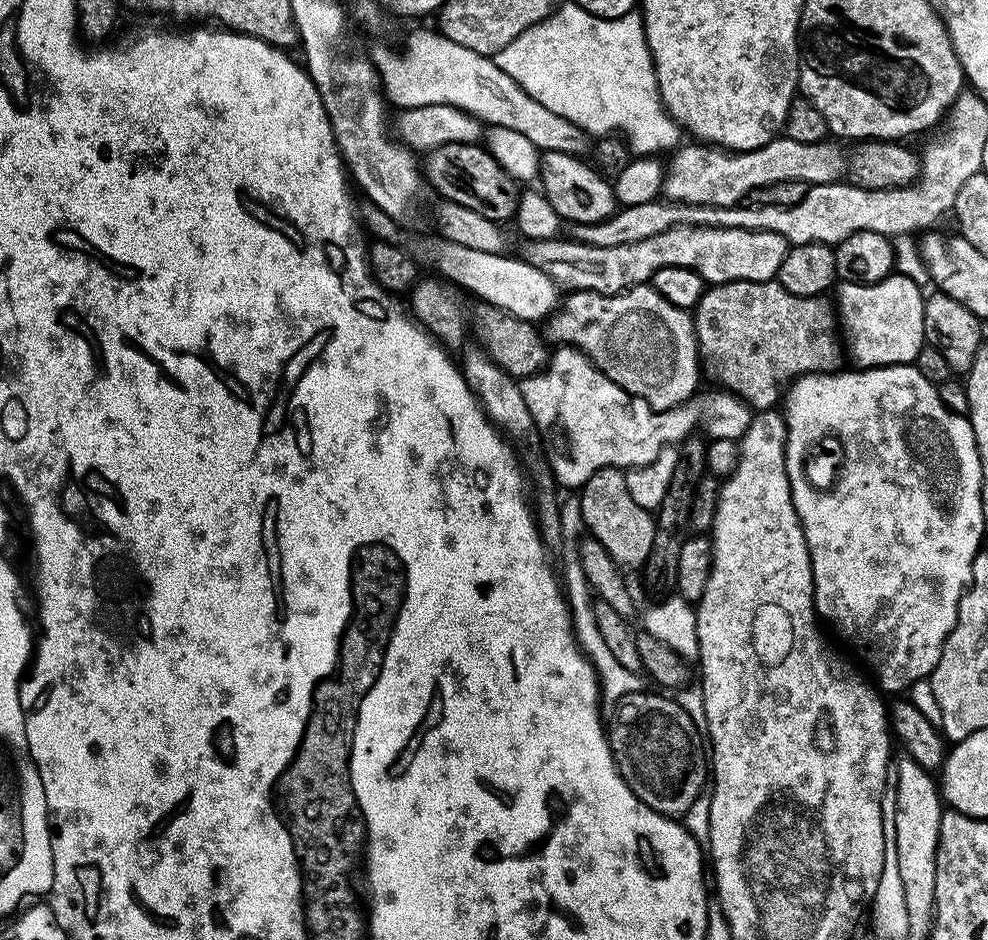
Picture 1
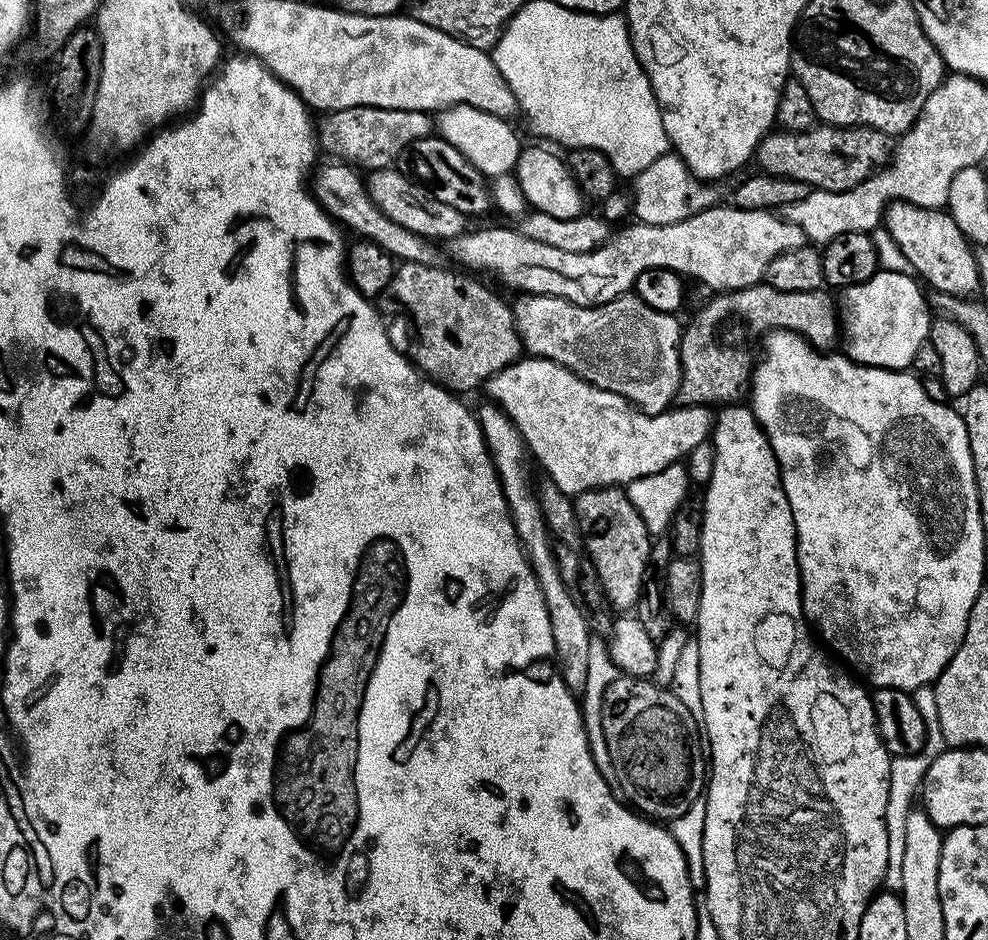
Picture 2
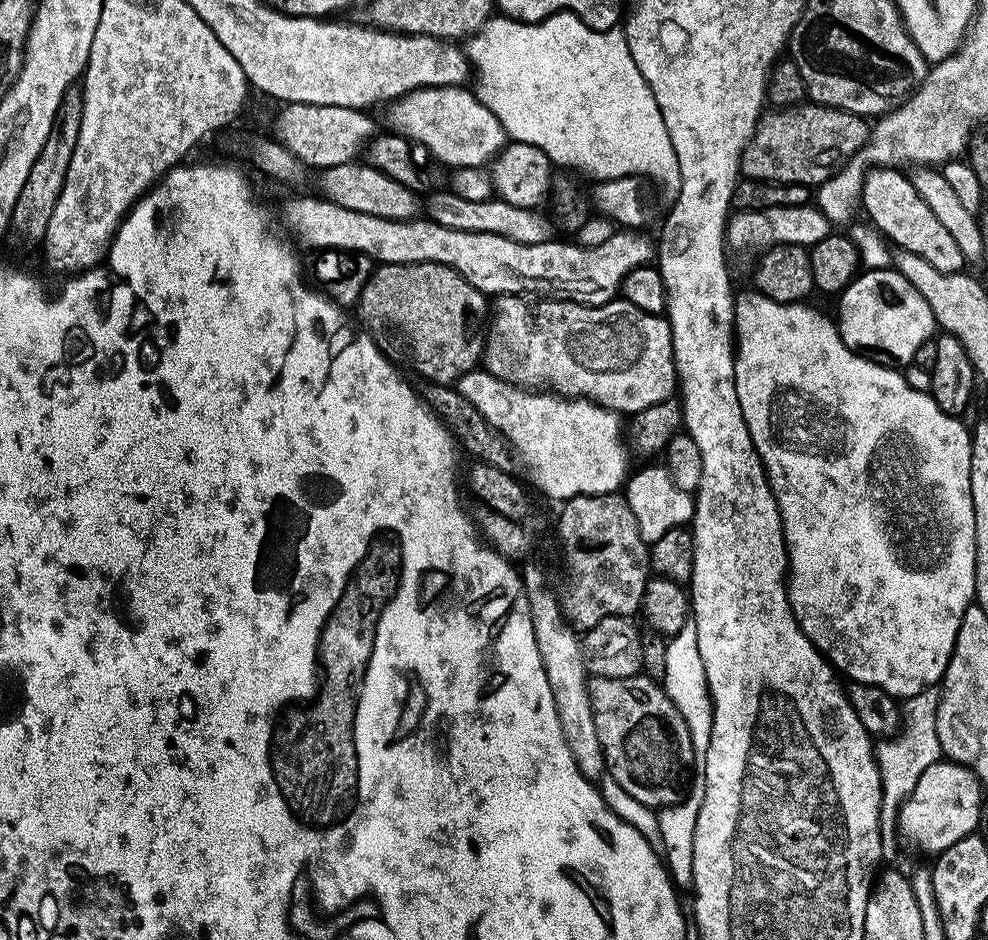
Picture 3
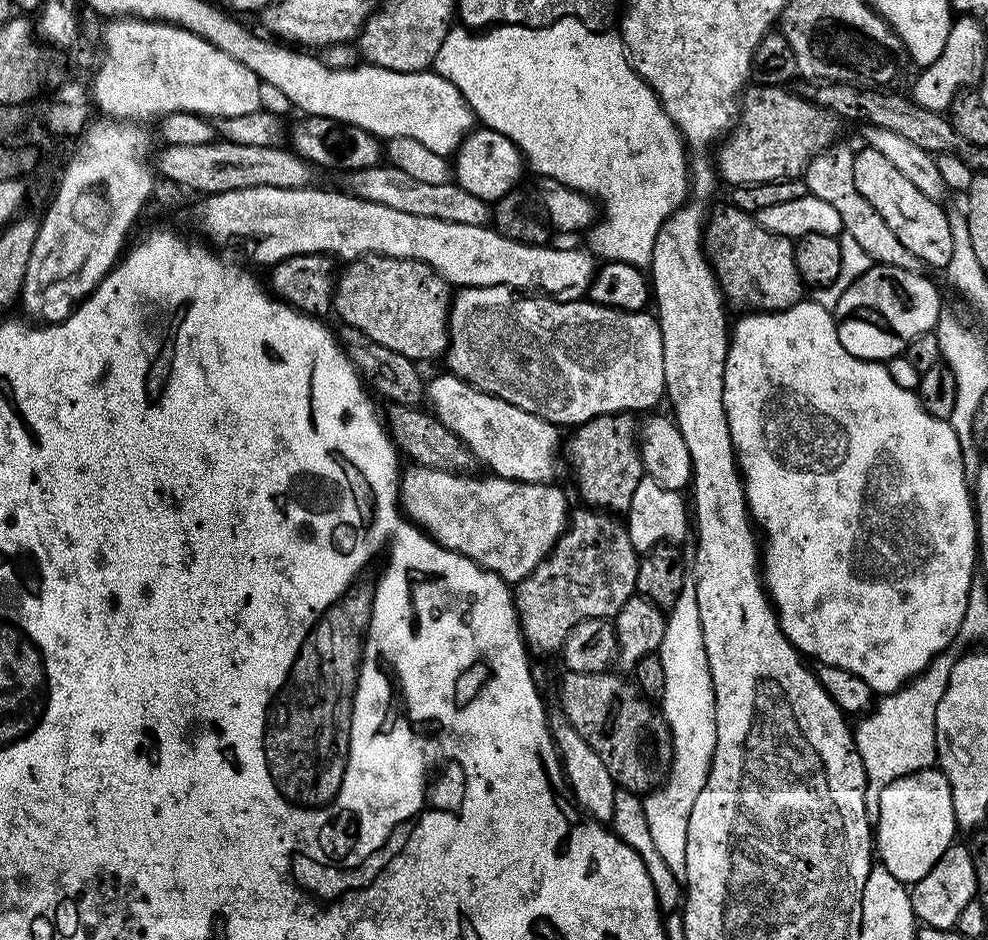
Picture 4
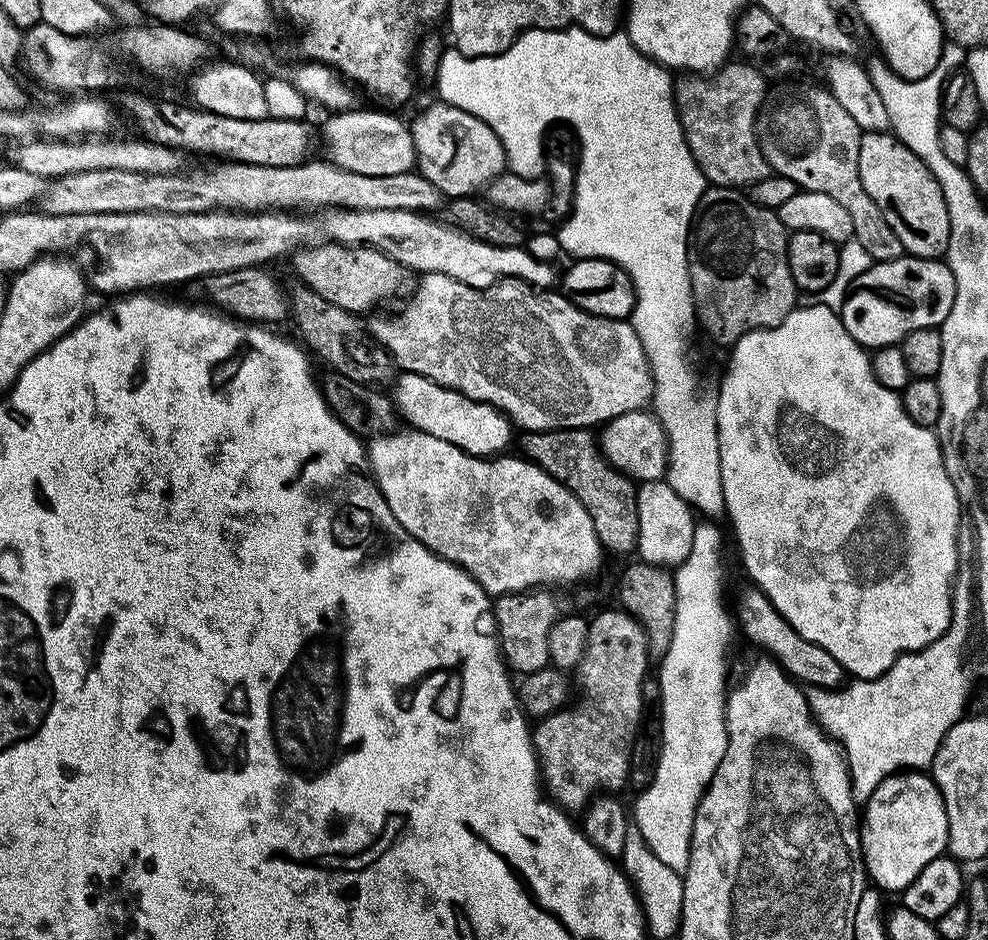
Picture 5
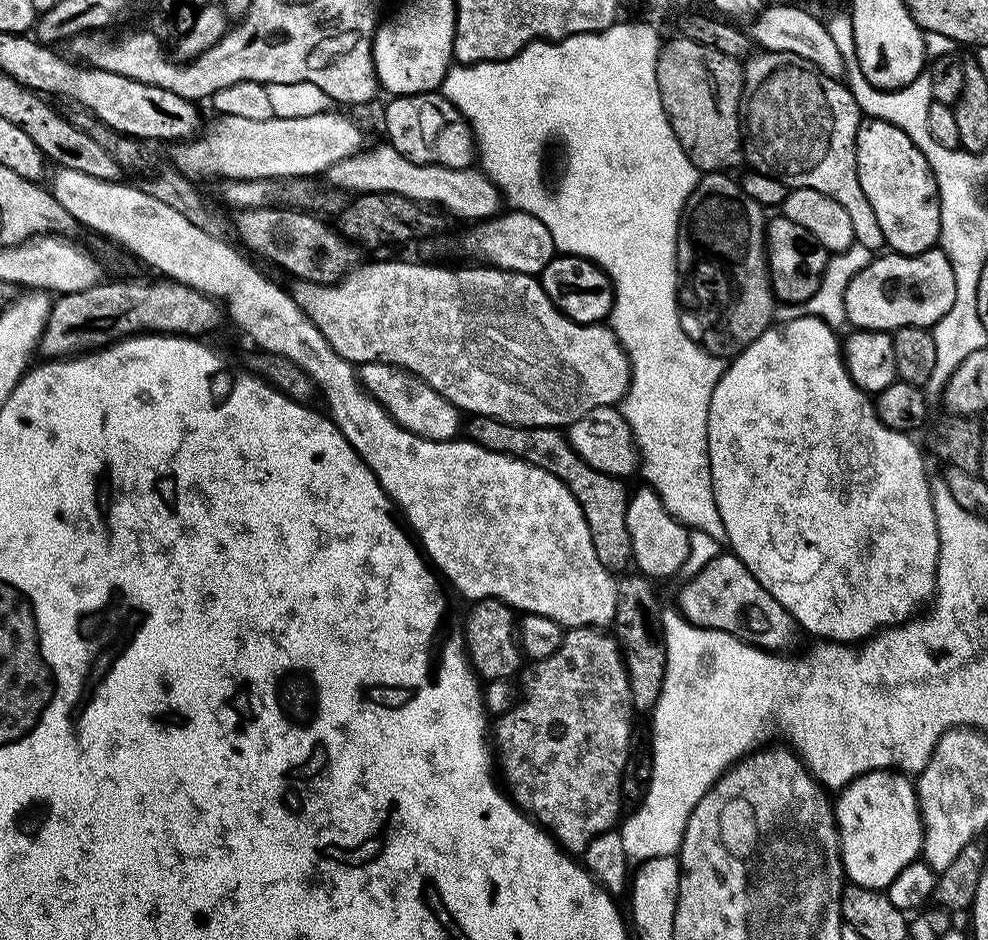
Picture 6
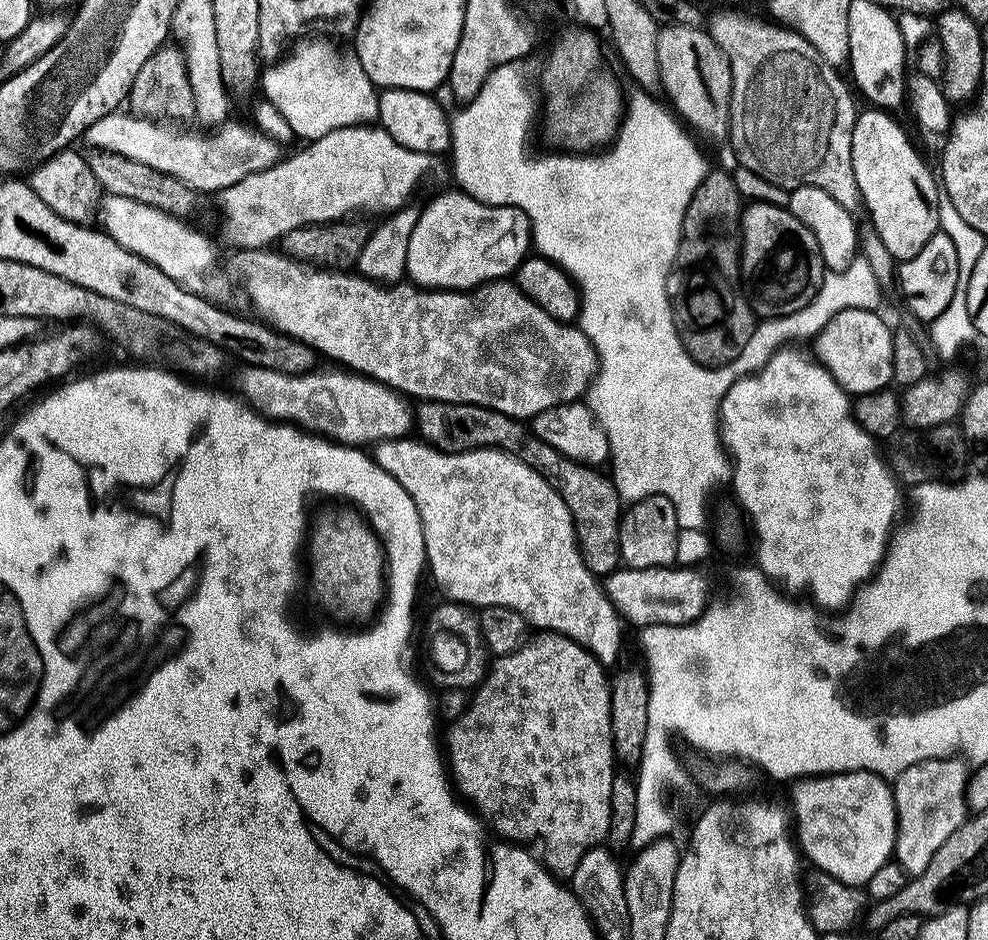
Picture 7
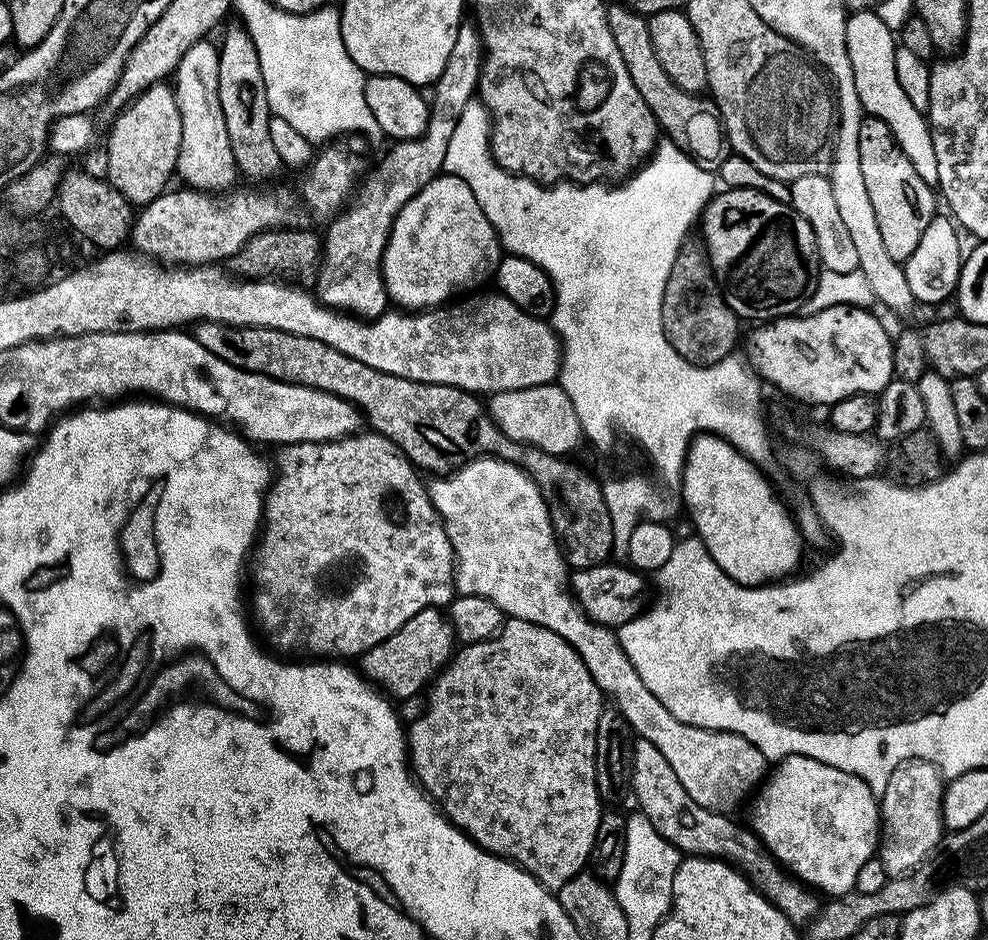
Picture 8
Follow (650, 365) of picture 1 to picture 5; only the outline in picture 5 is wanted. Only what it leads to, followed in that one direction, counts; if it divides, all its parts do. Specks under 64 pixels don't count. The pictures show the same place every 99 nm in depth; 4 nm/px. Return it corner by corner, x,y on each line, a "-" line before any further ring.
425,272
415,281
411,289
412,301
397,316
380,316
370,324
371,336
385,348
394,361
397,369
414,374
422,374
438,386
460,392
466,398
489,404
503,412
517,429
524,432
549,432
555,428
586,428
603,425
627,412
641,411
652,399
652,371
646,358
646,350
642,350
642,342
628,320
602,318
582,310
569,302
568,297
556,290
537,290
525,280
499,280
485,288
466,286
466,282
458,282
458,278
450,278
446,274

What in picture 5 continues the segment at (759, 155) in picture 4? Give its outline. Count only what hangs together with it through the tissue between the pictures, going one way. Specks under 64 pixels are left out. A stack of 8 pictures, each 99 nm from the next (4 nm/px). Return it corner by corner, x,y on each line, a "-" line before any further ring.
752,62
732,63
725,63
719,71
707,78
700,74
681,75
674,84
676,113
680,116
680,125
684,131
686,142
690,146
690,154
694,158
698,170
702,170
705,181
717,188
744,190
770,174
766,158
756,141
755,129
756,116
760,113
760,107
763,106
766,99
765,73
763,71
760,73
755,68
757,65

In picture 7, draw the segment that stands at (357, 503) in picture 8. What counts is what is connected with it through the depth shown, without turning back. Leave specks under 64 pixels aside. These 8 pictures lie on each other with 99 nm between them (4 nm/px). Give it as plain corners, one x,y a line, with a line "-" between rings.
348,506
337,508
337,512
328,512
311,525
306,540
306,560
312,563
312,592
330,615
340,620
367,621
377,615
386,595
384,547
359,511

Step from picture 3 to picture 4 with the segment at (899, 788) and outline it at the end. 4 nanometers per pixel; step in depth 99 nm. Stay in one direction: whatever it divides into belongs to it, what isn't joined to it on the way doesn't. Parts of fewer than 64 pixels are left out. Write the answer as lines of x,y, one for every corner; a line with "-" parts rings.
948,652
940,653
921,675
905,684
903,688
881,695
875,701
871,711
859,721
861,724
855,725
856,752
862,758
862,766
864,767
866,781
864,801
868,807
869,817
874,818
878,814
880,792
886,786
890,786
890,782
903,776
909,776
912,772
921,772
924,768
931,768
936,764
936,707
942,698
945,686
948,684
948,672
954,663
954,658
951,656
952,654

